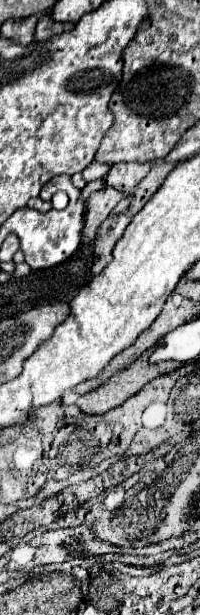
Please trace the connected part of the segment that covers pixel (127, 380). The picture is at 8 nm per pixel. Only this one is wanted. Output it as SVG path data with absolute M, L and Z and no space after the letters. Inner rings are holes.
M143 354L129 368L125 368L125 372L115 374L105 384L101 384L95 390L91 390L89 394L81 396L77 400L77 404L87 414L103 414L103 412L107 412L111 408L121 406L131 396L135 396L153 378L163 376L167 372L173 372L179 366L183 366L183 364L179 364L179 362L149 364L147 362L147 354Z

